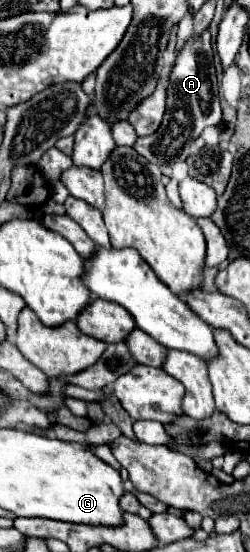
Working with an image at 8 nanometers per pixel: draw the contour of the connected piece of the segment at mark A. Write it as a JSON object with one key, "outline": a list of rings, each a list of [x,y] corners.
{"outline":[[[205,30],[199,36],[193,34],[175,58],[169,88],[167,88],[167,110],[159,130],[151,136],[137,138],[133,150],[157,166],[187,160],[189,146],[203,132],[203,128],[217,126],[221,122],[221,106],[219,106],[217,92],[219,86],[217,86],[215,66],[213,66],[211,32]]]}

